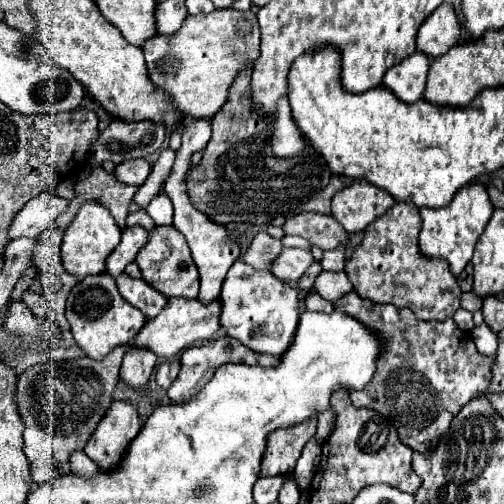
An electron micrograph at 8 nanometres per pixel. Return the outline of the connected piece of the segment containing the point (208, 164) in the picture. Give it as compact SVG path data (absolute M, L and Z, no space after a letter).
M248 68L248 70L242 70L242 72L238 74L238 78L234 80L234 84L232 84L232 88L230 88L228 102L220 108L220 112L214 114L214 118L212 118L212 138L210 138L206 150L204 150L204 160L202 160L200 166L192 166L192 168L190 168L188 180L186 180L188 196L190 196L192 204L194 204L198 210L202 210L204 214L208 214L208 216L210 216L214 222L218 222L218 224L260 224L260 226L262 226L262 224L270 224L270 222L272 222L276 216L280 216L280 214L282 214L282 216L290 216L290 214L294 214L294 210L298 210L300 204L304 204L304 202L310 200L312 196L316 196L322 188L326 188L326 184L328 184L328 180L330 180L330 176L332 176L332 172L330 172L330 168L328 168L324 156L318 154L318 152L312 148L310 142L308 142L308 148L304 148L304 152L300 152L300 156L290 156L288 160L280 160L278 156L272 156L272 146L268 144L268 140L272 140L272 132L268 132L268 128L264 128L264 124L260 124L260 116L256 116L256 112L252 112L252 100L248 100L248 84L250 84L250 68Z

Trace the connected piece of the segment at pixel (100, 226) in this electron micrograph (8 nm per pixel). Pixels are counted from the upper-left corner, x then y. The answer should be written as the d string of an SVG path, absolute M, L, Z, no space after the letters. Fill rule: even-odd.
M86 202L78 212L78 216L74 218L74 222L70 224L70 228L66 230L66 236L62 242L62 264L66 272L78 278L78 282L84 276L102 274L106 270L104 268L106 258L112 254L118 242L120 242L120 228L112 218L112 214L98 202Z

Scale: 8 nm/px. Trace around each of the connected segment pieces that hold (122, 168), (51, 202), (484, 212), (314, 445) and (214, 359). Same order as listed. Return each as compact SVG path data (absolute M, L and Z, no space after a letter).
M124 160L114 166L114 176L116 180L124 184L136 184L142 186L144 180L150 174L150 164L146 160Z
M52 190L40 192L16 214L8 232L10 240L20 236L28 236L28 238L40 236L44 230L48 230L56 222L56 218L68 208L68 204L70 200L58 196Z
M468 184L456 192L450 206L444 208L420 208L422 230L420 230L420 252L428 258L444 258L450 266L450 272L460 276L466 264L472 260L474 246L484 232L494 208L490 204L488 192L480 184Z
M312 436L312 440L308 440L308 444L304 446L304 452L296 464L296 480L298 480L298 488L304 492L310 482L312 476L320 464L320 450L322 450L322 440L318 440L318 436Z
M222 336L222 338L212 340L212 342L190 346L182 352L182 356L180 356L182 368L180 368L180 374L174 380L174 384L168 388L168 398L174 404L182 404L182 402L192 400L192 396L196 396L196 392L200 392L200 388L204 388L204 384L208 384L208 380L212 380L216 368L220 368L222 364L228 364L228 362L232 362L232 364L258 364L258 366L276 366L276 364L280 364L280 360L276 356L252 352L250 348L240 344L238 340L232 340L230 336Z

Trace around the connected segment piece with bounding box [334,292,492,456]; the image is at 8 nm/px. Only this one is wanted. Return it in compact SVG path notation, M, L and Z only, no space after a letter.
M348 292L338 302L334 302L334 310L356 318L366 328L380 334L380 340L384 340L384 352L378 360L374 378L368 386L362 388L362 392L350 392L352 402L360 408L370 408L386 416L394 424L400 440L406 446L428 456L432 446L448 432L448 426L452 418L460 412L460 408L488 386L492 358L482 356L476 350L472 336L468 332L462 332L452 318L448 318L446 322L424 322L418 320L410 308L396 308L392 304L362 300L356 292Z

